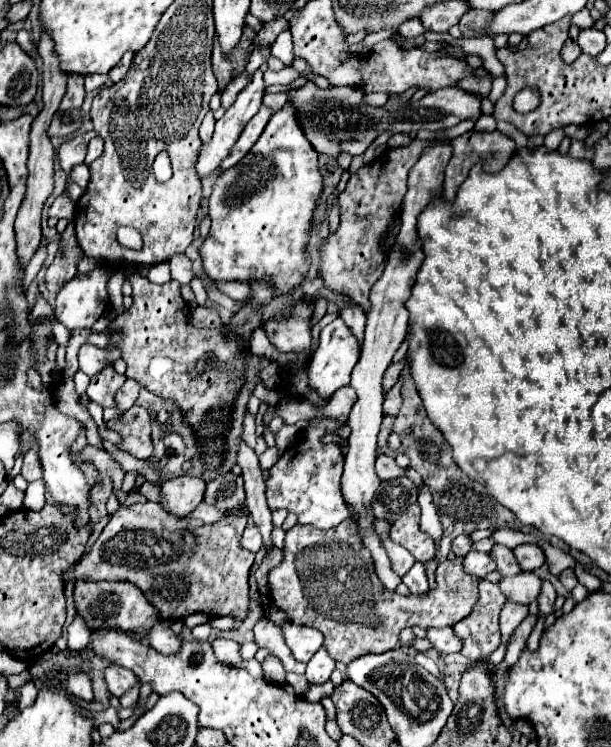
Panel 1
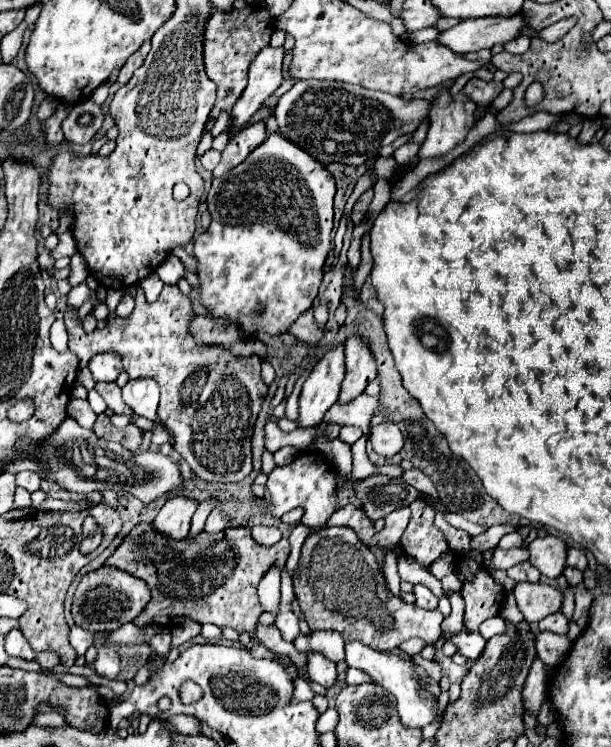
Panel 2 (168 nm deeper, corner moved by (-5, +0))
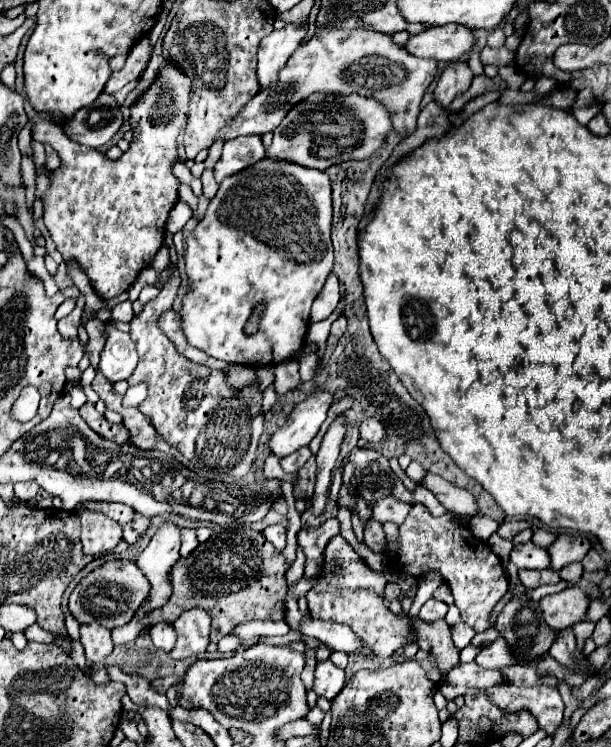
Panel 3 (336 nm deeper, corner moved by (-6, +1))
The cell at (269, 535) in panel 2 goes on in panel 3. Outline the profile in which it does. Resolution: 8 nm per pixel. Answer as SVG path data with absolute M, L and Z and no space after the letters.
M272 524L264 532L264 538L276 546L276 550L284 550L286 546L286 528L282 524Z

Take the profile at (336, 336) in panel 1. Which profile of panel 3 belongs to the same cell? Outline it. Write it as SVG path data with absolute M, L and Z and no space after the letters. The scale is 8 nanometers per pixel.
M316 390L306 400L296 404L296 408L286 418L286 424L272 434L270 450L278 458L282 458L296 452L302 446L308 446L310 440L318 434L320 426L324 424L332 400L334 398L330 392Z

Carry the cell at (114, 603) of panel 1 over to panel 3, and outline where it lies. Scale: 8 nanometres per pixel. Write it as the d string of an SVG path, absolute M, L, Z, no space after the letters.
M110 560L104 566L96 568L70 594L70 612L80 624L100 624L106 628L118 628L132 620L140 604L150 592L150 582L142 576L136 562L130 560Z

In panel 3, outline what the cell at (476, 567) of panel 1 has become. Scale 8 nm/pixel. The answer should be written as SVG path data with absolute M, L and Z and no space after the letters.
M532 542L526 544L516 544L510 552L510 562L516 564L518 568L548 568L548 554L542 546L536 546Z

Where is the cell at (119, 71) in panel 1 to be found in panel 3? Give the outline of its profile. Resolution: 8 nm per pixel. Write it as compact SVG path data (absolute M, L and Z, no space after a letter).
M144 36L128 54L128 60L126 60L126 66L120 70L120 72L114 72L110 76L110 80L106 82L106 88L104 92L112 94L116 90L120 90L122 86L126 86L128 82L138 82L140 74L146 70L150 58L152 58L152 44L150 44L150 38Z

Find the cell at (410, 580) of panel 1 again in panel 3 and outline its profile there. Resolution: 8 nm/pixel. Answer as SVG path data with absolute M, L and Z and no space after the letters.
M430 598L422 608L420 608L420 618L422 620L438 620L438 618L444 618L448 612L448 604L444 602L438 602L436 598Z

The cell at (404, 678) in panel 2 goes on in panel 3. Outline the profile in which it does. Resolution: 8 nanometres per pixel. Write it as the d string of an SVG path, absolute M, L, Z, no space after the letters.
M304 618L300 630L306 636L322 640L330 650L342 650L346 654L358 654L362 652L364 644L362 640L352 632L352 628L336 622L320 622L312 618Z

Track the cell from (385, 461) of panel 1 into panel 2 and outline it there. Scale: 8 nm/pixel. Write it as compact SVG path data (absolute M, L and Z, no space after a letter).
M419 469L405 471L405 473L403 473L403 481L409 483L409 485L413 485L413 487L415 487L417 491L421 491L421 493L427 493L431 499L439 501L439 493L437 493L433 481L431 481L423 471L419 471Z

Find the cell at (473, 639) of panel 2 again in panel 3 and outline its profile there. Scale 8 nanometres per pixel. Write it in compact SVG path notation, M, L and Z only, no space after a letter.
M496 640L492 644L486 646L486 650L480 650L478 656L476 656L476 664L478 666L484 666L484 668L504 668L504 666L510 666L508 660L512 660L508 656L508 646L504 644L504 640Z

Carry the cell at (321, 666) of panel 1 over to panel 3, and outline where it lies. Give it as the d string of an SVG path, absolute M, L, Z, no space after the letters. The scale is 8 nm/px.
M322 660L316 664L314 670L314 692L318 696L324 696L328 700L332 700L346 684L346 676L344 670L338 668L336 664L332 664L330 660Z

